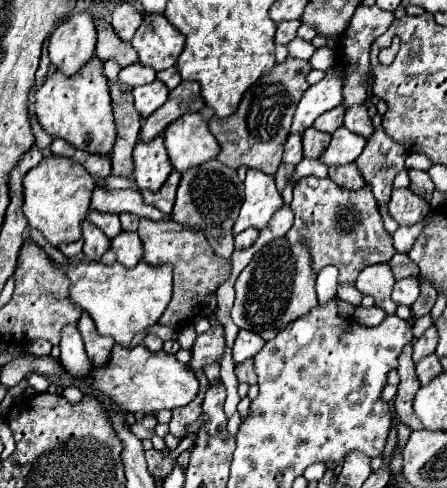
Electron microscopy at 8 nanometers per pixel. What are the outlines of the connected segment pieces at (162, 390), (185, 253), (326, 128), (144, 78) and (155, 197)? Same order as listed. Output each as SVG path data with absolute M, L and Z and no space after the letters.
M114 345L108 363L94 367L90 371L88 385L110 397L124 411L130 413L138 411L144 415L152 415L160 409L174 409L188 405L198 393L198 379L194 377L190 367L178 363L174 355L168 355L164 351L152 353L144 345L136 345L132 349Z
M140 219L138 227L140 241L144 245L144 261L150 265L170 263L174 267L174 295L170 305L166 307L164 315L160 317L162 325L184 327L186 321L192 319L204 303L204 297L216 291L230 275L230 261L222 261L214 255L212 247L208 245L204 233L190 229L188 225L180 225L176 221L150 221Z
M338 105L338 107L334 107L332 111L326 111L324 115L320 115L320 117L314 121L314 127L316 127L318 131L332 133L332 131L336 131L336 129L342 125L344 113L346 113L346 109Z
M134 63L134 65L128 65L128 67L122 67L120 73L118 73L118 79L122 83L126 83L128 87L138 87L138 85L146 85L146 83L152 83L156 79L156 71L154 69L148 69L140 63Z
M174 171L170 173L170 177L166 179L166 183L162 185L160 191L152 193L152 191L142 191L144 201L148 201L148 205L156 205L156 209L160 209L162 213L170 215L172 207L174 207L174 195L176 195L176 187L180 181L180 173Z

